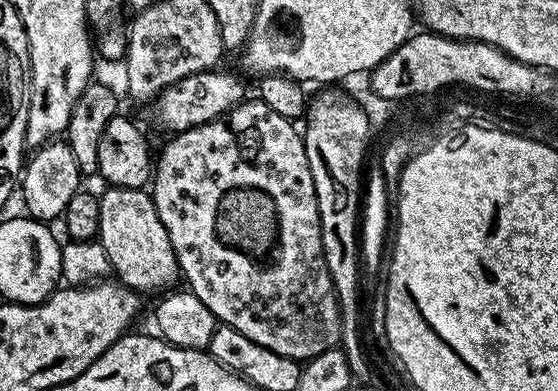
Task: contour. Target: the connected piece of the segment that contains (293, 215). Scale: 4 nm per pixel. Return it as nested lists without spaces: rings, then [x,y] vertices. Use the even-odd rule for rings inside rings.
[[[258,97],[245,98],[233,111],[213,123],[198,125],[194,129],[186,129],[171,136],[172,140],[161,149],[154,161],[154,174],[150,180],[150,194],[158,209],[158,217],[162,225],[166,225],[166,233],[170,237],[170,245],[176,254],[183,282],[214,313],[214,317],[225,327],[238,329],[242,337],[250,337],[258,345],[278,353],[282,357],[290,357],[297,361],[309,361],[320,353],[335,348],[342,339],[340,325],[340,301],[324,263],[322,249],[322,233],[318,217],[318,203],[314,193],[314,177],[310,177],[310,165],[306,161],[306,149],[301,132],[291,119],[274,113],[270,105],[266,105]]]

